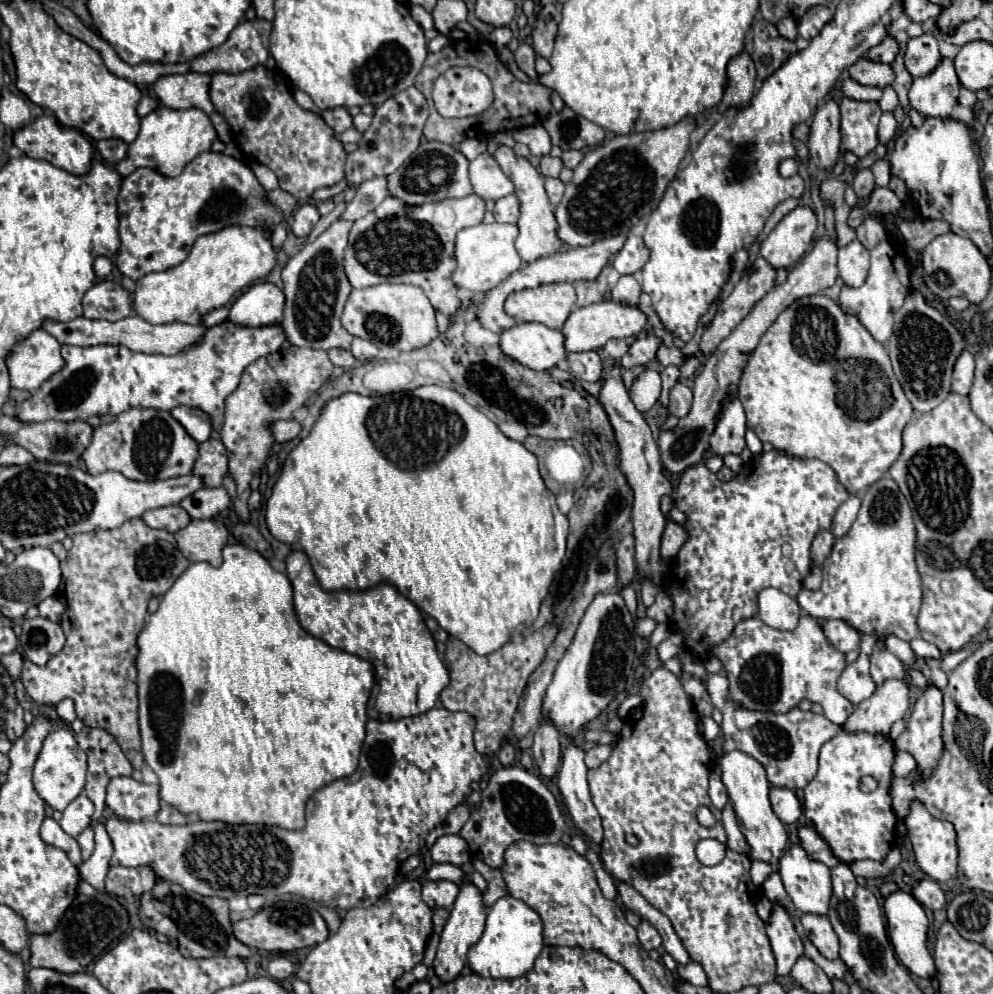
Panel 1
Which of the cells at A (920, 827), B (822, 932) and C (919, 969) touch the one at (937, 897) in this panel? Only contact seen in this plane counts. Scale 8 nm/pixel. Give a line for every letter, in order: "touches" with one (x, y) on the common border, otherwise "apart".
A: touches (934, 880)
B: apart
C: touches (918, 901)

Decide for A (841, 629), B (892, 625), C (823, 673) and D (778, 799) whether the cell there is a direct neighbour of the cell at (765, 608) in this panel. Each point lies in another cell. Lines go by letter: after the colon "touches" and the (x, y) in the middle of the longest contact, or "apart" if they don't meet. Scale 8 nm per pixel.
A: apart
B: touches (798, 604)
C: touches (777, 628)
D: apart

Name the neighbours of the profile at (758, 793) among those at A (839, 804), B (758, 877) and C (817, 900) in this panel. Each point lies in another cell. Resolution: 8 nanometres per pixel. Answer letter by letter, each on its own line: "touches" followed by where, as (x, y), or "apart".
A: apart
B: touches (764, 861)
C: touches (782, 853)

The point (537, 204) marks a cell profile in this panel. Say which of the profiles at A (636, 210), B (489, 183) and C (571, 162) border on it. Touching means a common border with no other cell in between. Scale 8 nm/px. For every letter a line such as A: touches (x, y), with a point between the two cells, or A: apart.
A: touches (556, 228)
B: touches (504, 173)
C: apart

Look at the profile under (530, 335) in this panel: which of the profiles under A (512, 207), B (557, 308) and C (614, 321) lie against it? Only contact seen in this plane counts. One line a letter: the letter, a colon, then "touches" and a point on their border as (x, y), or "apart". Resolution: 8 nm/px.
A: apart
B: touches (549, 327)
C: touches (563, 341)

